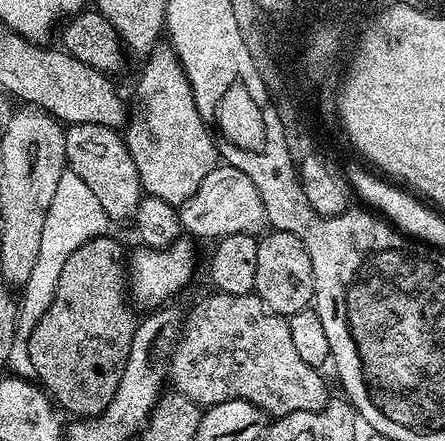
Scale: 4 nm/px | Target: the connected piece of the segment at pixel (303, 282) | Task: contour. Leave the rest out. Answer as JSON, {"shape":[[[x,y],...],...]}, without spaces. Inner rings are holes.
{"shape":[[[271,229],[269,232],[263,233],[258,238],[258,247],[256,248],[256,280],[254,281],[253,293],[260,296],[260,300],[264,300],[264,304],[268,304],[268,308],[272,308],[272,312],[277,314],[285,314],[287,316],[307,309],[314,301],[314,277],[312,276],[312,260],[308,256],[308,248],[302,243],[292,232],[284,232],[283,230]]]}

